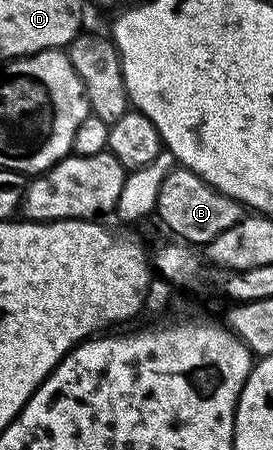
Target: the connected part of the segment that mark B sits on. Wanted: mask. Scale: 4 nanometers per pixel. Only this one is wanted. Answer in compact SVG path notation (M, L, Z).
M182 167L173 168L165 177L158 195L157 215L184 242L191 245L210 244L213 238L223 234L242 220L243 209L227 194L219 193L194 172Z

